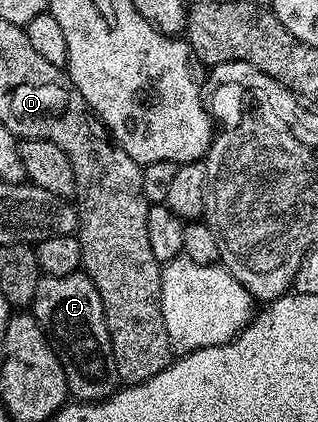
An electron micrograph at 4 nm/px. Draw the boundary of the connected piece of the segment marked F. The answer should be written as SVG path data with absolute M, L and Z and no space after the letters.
M81 271L59 277L42 275L35 289L32 312L64 367L67 394L78 403L97 403L111 397L116 392L114 352L92 279Z

